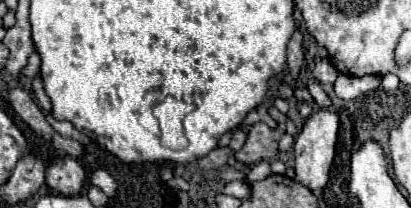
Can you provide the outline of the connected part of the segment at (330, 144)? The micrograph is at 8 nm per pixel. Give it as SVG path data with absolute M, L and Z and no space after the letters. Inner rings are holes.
M318 109L306 119L304 127L297 134L298 137L296 137L294 143L294 155L296 155L296 159L294 159L294 179L298 183L306 185L308 189L320 189L328 183L328 175L330 175L330 167L332 167L338 143L339 125L339 117L334 111Z

